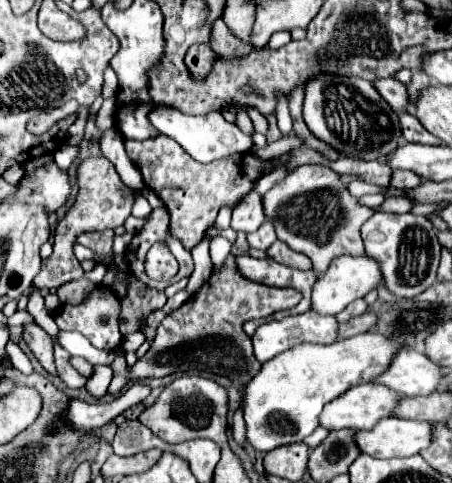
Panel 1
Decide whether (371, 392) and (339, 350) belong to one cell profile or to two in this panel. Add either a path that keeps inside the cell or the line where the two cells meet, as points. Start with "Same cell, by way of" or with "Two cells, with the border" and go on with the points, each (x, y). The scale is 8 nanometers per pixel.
Two cells, with the border (320, 426), (320, 415), (325, 406), (330, 404), (330, 401), (341, 397), (354, 385), (374, 382)

